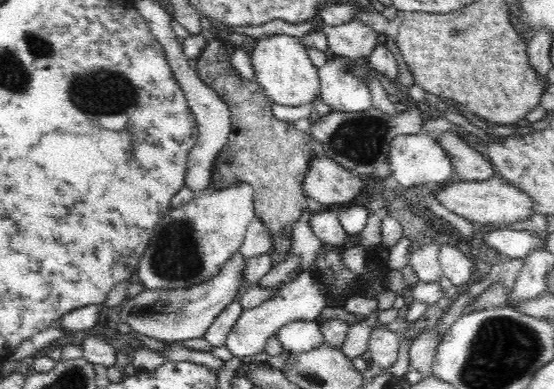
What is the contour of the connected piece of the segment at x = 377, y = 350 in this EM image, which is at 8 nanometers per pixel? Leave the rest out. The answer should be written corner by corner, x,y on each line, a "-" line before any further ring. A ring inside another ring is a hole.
376,328
371,333
368,352
373,365
379,369
388,369
398,358
400,336
384,328

